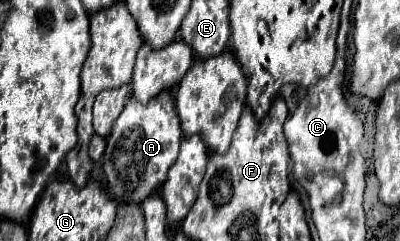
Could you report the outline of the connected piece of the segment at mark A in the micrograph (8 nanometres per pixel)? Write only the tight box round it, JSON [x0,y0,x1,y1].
[103,92,183,204]

